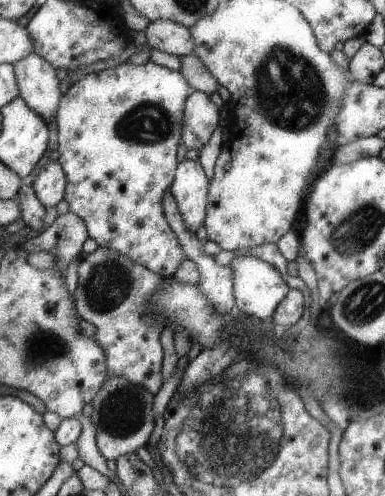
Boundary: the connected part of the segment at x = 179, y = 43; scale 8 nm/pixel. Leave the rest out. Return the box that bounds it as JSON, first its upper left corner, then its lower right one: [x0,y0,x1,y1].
[143,20,197,57]

